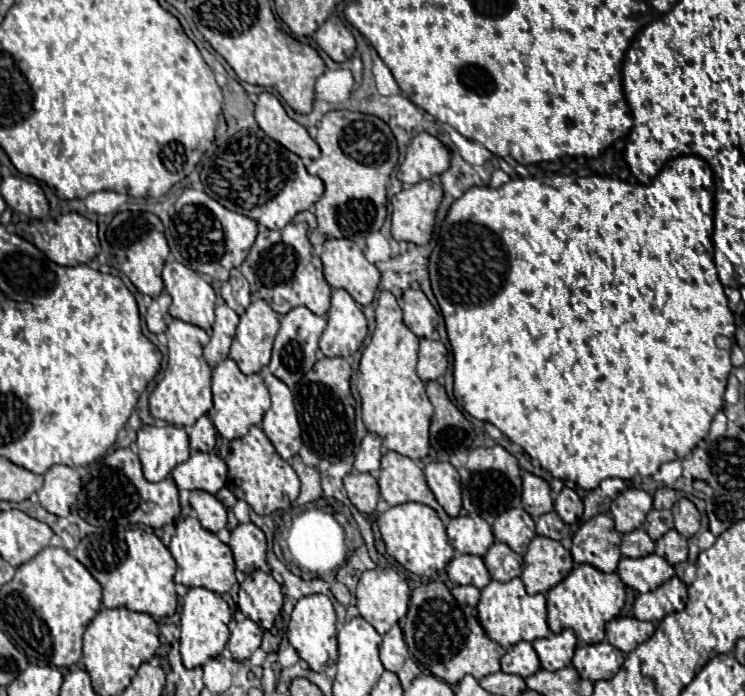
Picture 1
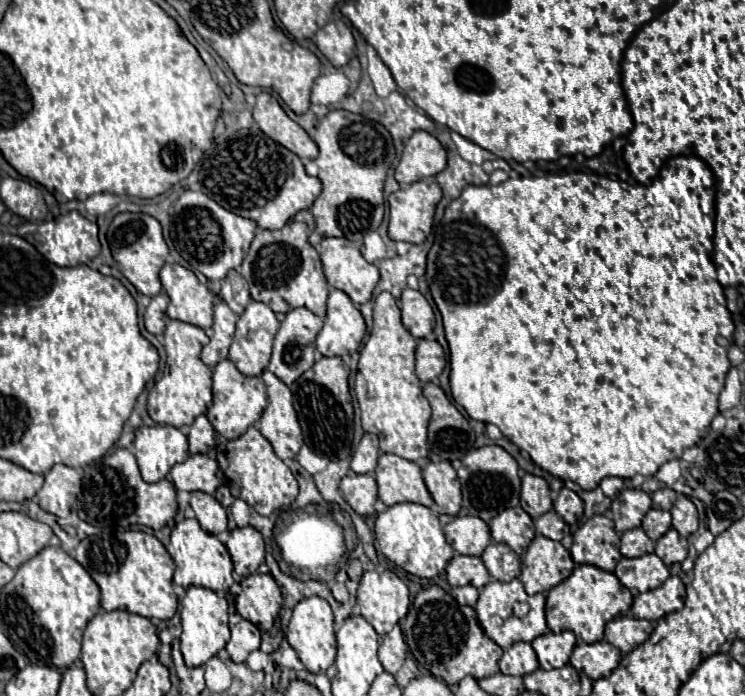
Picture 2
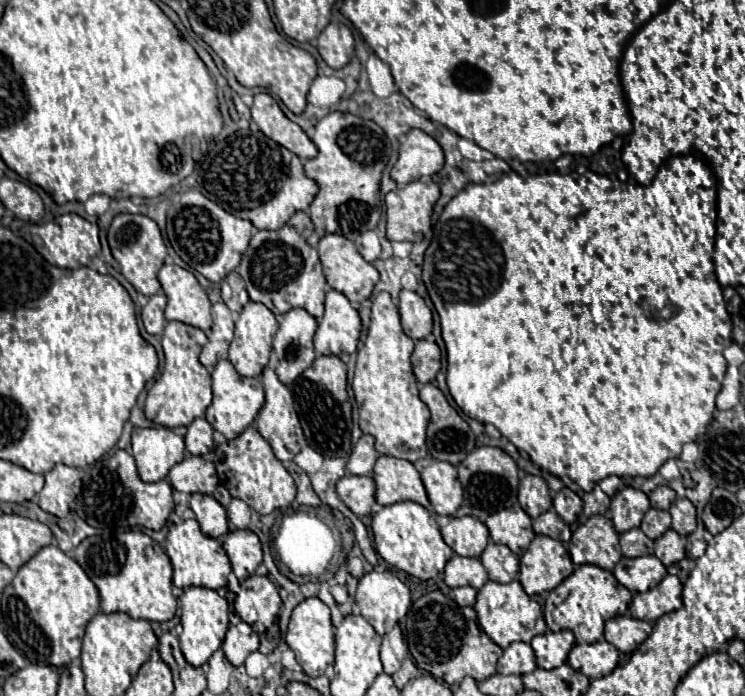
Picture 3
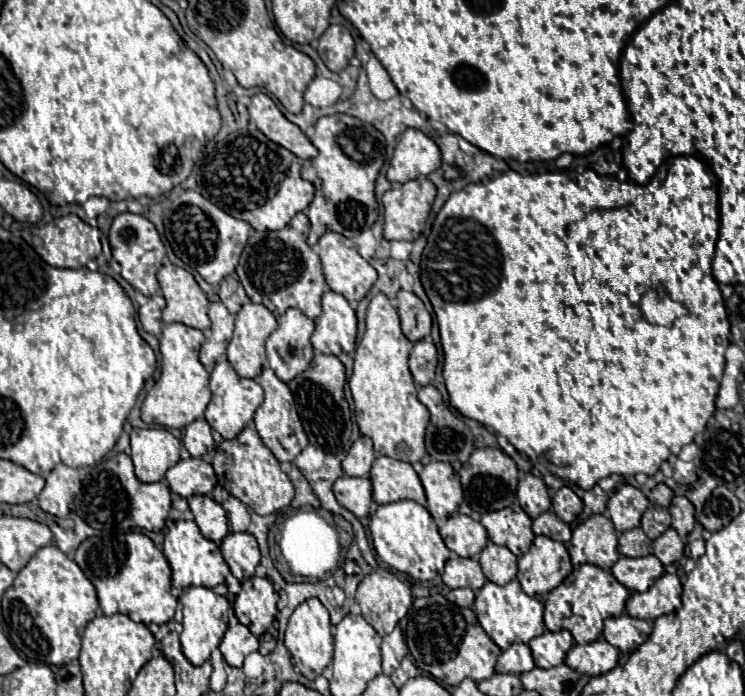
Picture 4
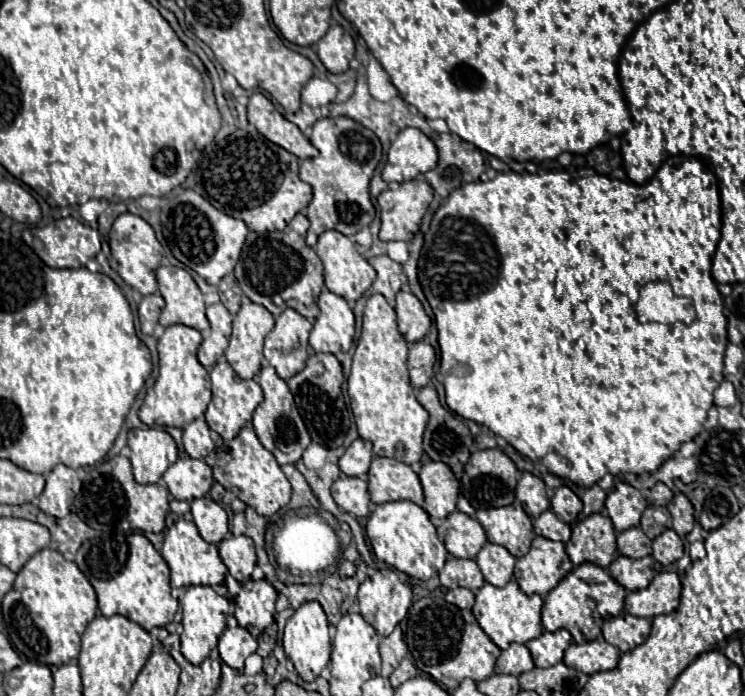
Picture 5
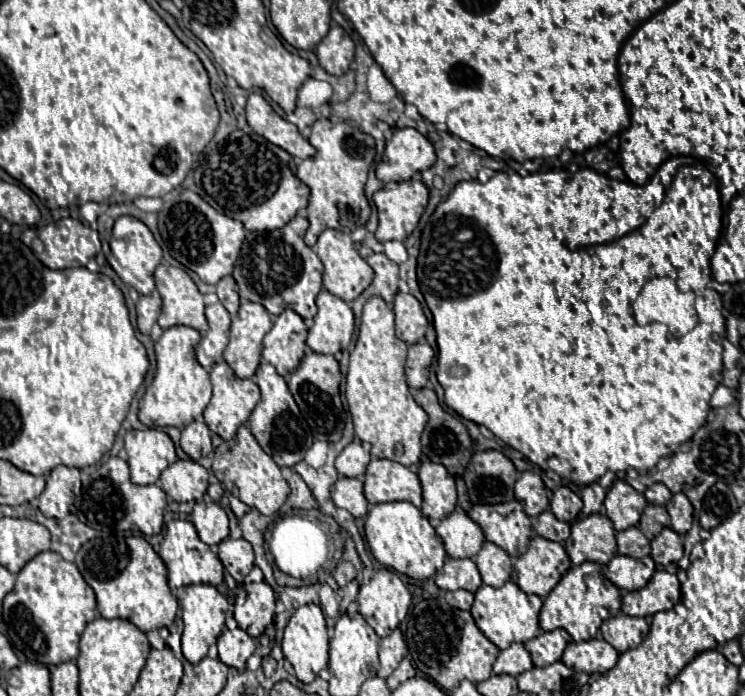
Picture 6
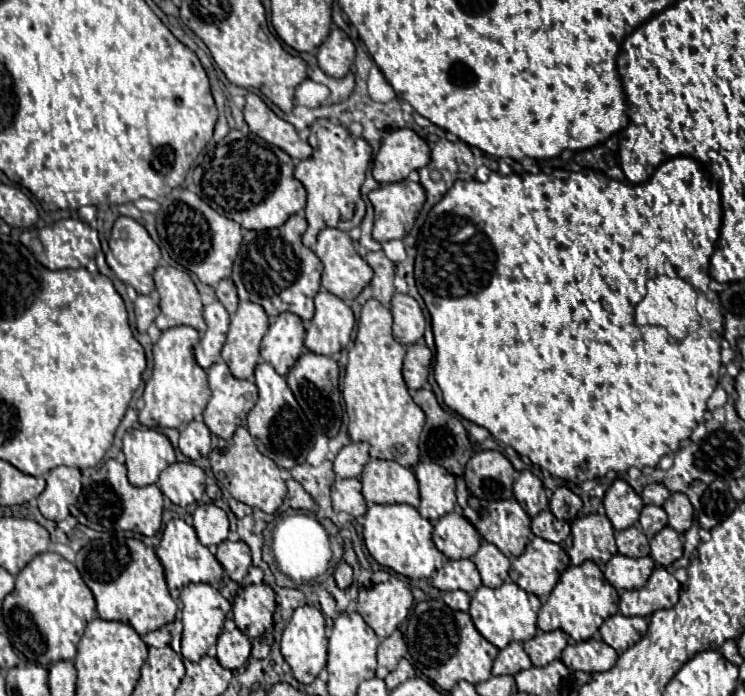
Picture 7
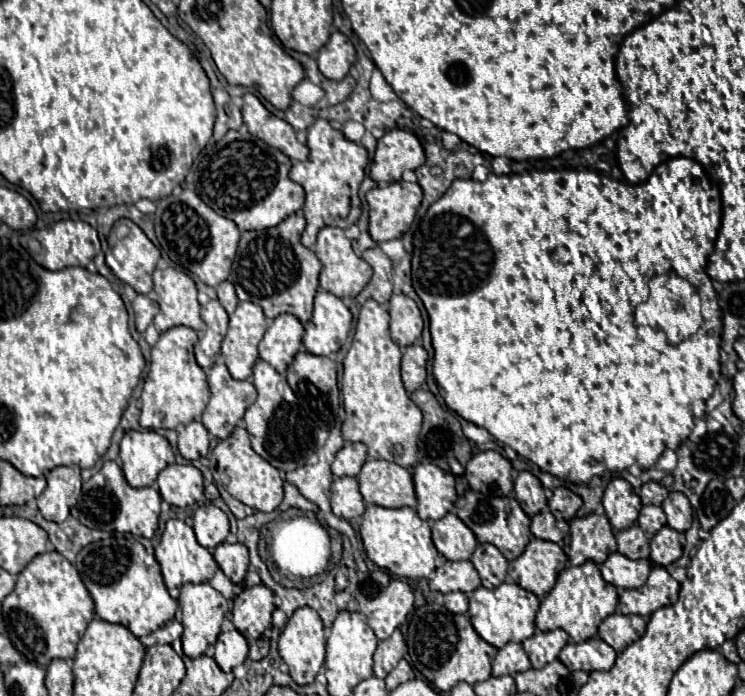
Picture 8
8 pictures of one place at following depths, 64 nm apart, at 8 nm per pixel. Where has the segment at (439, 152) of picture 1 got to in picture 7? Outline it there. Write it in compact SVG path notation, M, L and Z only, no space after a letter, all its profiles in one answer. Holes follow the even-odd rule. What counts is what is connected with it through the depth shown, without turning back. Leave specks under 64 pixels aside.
M410 128L390 132L374 158L372 176L380 184L400 182L412 170L420 170L430 162L428 144Z

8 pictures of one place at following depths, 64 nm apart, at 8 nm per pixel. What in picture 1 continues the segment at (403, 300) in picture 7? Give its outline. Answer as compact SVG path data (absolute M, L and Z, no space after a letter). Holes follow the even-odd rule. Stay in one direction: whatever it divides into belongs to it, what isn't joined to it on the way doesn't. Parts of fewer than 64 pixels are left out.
M404 290L404 324L418 336L418 338L430 338L438 324L438 312L430 304L430 300L424 296L422 290Z

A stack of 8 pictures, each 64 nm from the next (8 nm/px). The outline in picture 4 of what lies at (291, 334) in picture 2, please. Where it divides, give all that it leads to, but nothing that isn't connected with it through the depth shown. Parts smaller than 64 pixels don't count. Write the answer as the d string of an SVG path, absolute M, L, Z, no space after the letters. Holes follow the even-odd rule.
M288 308L280 318L278 318L278 328L268 336L266 340L266 354L268 354L268 364L276 372L276 376L284 382L290 382L296 378L300 372L304 372L312 358L314 350L310 344L310 334L314 332L314 322L304 316L298 308Z

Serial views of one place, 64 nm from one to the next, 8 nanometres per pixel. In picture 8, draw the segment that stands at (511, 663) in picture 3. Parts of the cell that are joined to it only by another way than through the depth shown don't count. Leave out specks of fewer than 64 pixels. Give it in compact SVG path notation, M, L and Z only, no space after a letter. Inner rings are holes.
M508 642L504 648L498 650L494 662L492 662L492 676L502 676L502 674L518 674L530 668L530 660L526 652L522 650L520 644Z

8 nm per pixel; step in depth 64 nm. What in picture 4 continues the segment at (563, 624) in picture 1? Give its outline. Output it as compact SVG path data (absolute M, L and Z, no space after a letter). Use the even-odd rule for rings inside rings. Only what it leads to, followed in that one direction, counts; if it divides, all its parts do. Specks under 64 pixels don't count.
M582 564L572 570L570 576L564 578L560 586L556 586L544 602L544 624L548 630L568 630L576 644L594 642L602 634L602 622L610 616L624 614L624 604L628 598L628 590L608 572L594 564Z

